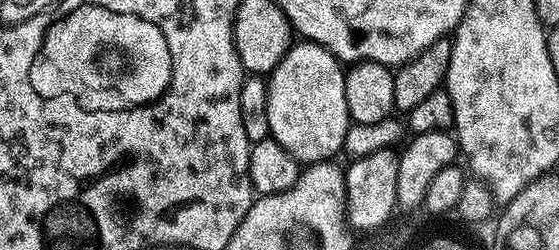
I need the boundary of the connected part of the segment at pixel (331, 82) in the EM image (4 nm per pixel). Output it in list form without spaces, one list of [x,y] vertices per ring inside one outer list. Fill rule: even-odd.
[[[298,41],[291,46],[287,55],[278,62],[276,69],[268,76],[268,125],[273,139],[292,153],[292,157],[302,165],[324,163],[335,158],[337,151],[344,148],[344,137],[352,122],[348,113],[348,101],[344,101],[344,81],[346,71],[343,64],[326,51],[319,43]]]

